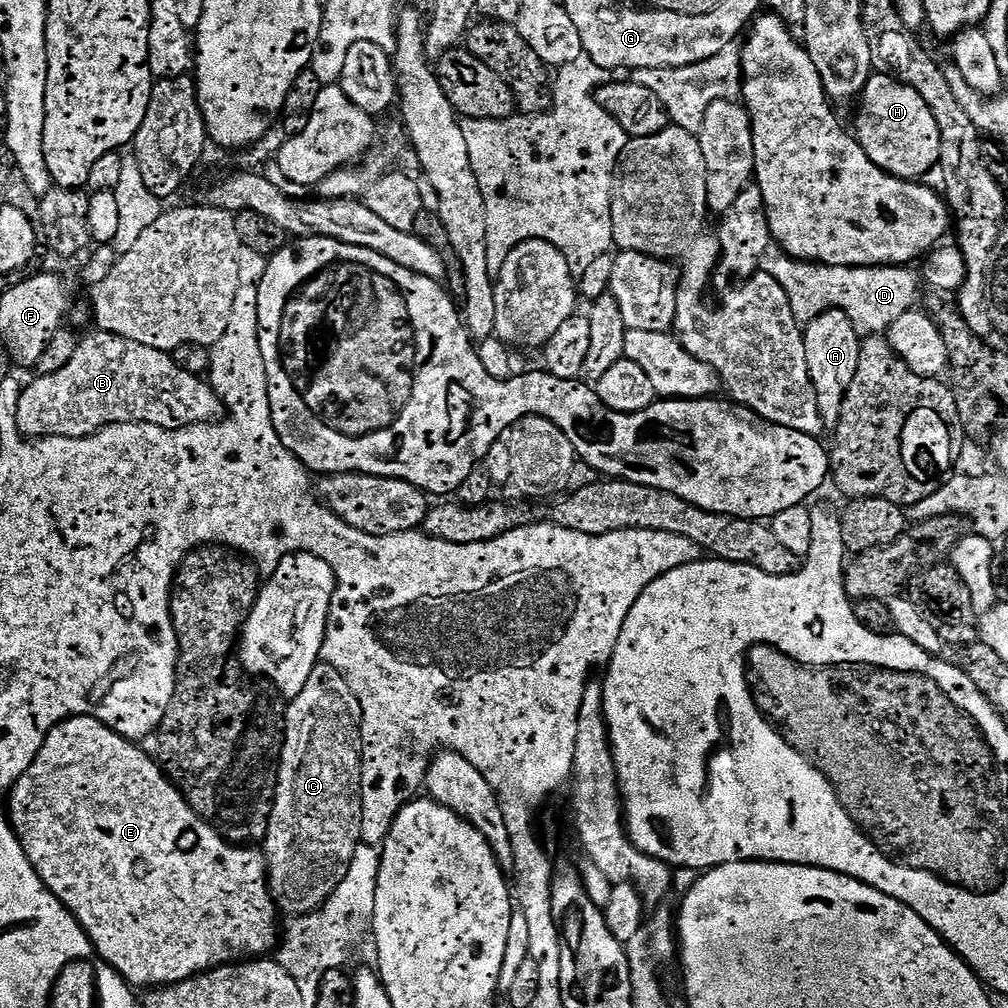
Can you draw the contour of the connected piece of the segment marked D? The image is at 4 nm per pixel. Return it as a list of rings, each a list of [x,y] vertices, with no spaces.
[[[769,254],[762,261],[763,271],[772,275],[786,290],[786,298],[790,298],[790,306],[794,310],[794,318],[802,326],[807,326],[823,312],[836,309],[844,311],[854,330],[861,337],[867,338],[873,334],[887,333],[888,328],[902,314],[913,311],[917,307],[916,299],[920,296],[922,276],[919,271],[911,272],[908,266],[881,266],[879,268],[847,268],[846,266],[830,266],[829,264],[814,264],[806,260],[795,260],[787,254]]]

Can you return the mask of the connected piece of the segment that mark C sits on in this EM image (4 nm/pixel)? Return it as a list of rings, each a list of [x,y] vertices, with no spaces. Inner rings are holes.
[[[323,662],[310,674],[302,694],[291,697],[284,714],[284,749],[276,779],[276,800],[262,841],[268,863],[268,889],[277,909],[288,918],[308,916],[337,895],[340,883],[352,868],[352,859],[362,847],[362,750],[364,711],[346,678]]]

